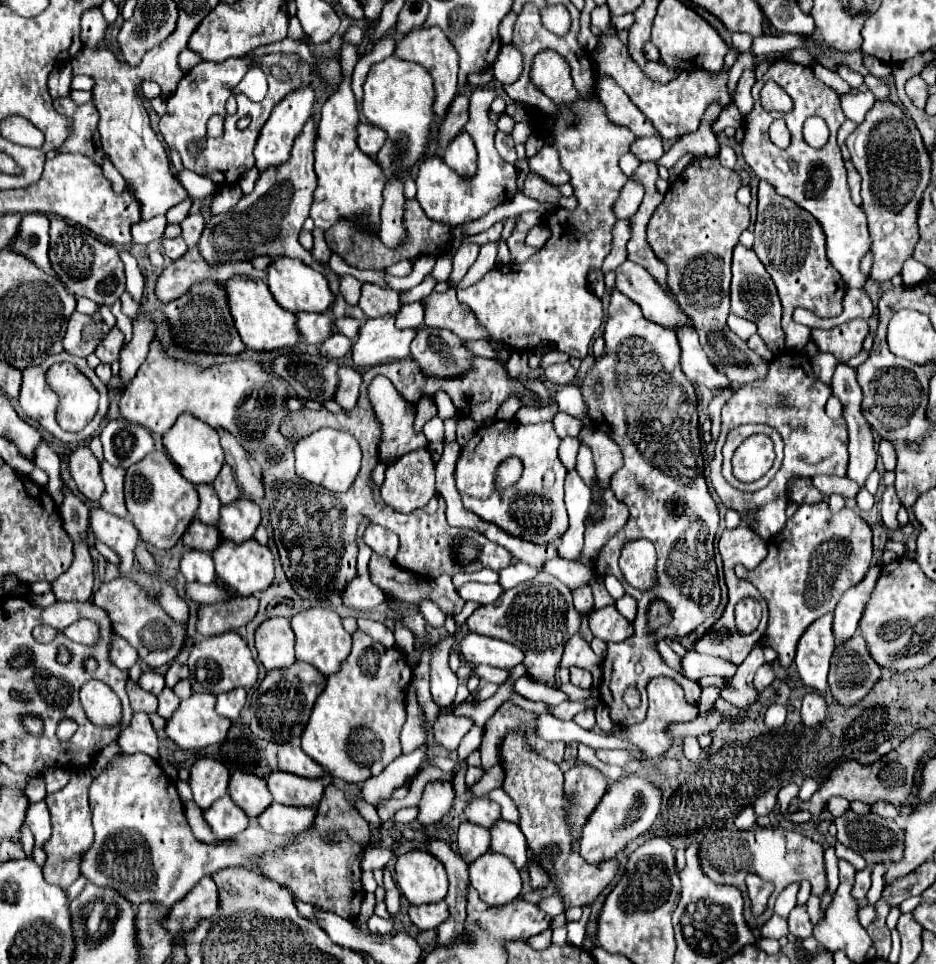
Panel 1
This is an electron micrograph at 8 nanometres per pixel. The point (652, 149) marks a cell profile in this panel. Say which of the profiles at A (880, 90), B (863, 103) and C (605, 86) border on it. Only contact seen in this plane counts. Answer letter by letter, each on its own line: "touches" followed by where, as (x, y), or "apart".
A: apart
B: apart
C: touches (647, 136)

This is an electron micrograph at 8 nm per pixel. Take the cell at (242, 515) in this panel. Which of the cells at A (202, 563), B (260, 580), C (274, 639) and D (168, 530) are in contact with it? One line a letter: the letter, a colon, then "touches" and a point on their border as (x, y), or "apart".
A: apart
B: touches (236, 541)
C: apart
D: apart

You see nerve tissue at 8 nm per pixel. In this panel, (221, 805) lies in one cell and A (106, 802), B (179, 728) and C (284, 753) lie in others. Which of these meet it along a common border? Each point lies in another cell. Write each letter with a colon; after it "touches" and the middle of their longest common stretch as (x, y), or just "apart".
A: touches (241, 831)
B: apart
C: apart

